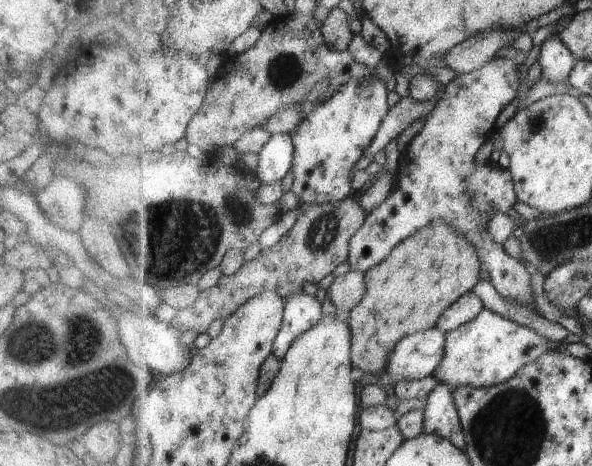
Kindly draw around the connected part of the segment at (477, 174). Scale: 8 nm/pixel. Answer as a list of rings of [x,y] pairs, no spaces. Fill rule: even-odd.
[[[495,58],[480,70],[455,75],[446,86],[427,122],[406,149],[400,153],[398,165],[393,173],[397,181],[392,185],[385,200],[377,205],[366,218],[366,223],[351,240],[348,264],[351,270],[367,273],[377,264],[384,262],[395,248],[407,238],[421,232],[429,224],[447,223],[453,226],[463,238],[467,238],[478,249],[478,256],[490,277],[491,283],[497,288],[500,296],[518,304],[531,304],[535,301],[531,288],[531,270],[523,261],[516,260],[506,252],[503,244],[495,242],[489,232],[489,222],[495,212],[514,213],[519,202],[515,192],[515,182],[511,170],[502,168],[492,162],[479,164],[477,156],[482,144],[492,140],[492,135],[499,130],[499,114],[507,108],[519,92],[521,65],[507,58]]]

